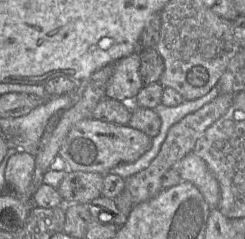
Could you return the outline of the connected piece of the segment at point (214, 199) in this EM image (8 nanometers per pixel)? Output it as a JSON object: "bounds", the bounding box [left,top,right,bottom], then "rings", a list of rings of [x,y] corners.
{"bounds":[174,151,221,210],"rings":[[[192,151],[178,161],[174,168],[182,181],[190,182],[197,187],[210,210],[218,208],[221,199],[220,186],[203,159]]]}

